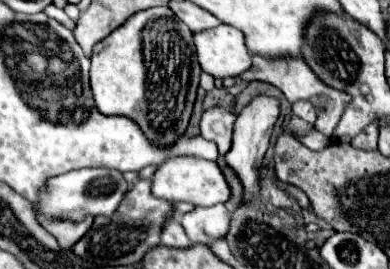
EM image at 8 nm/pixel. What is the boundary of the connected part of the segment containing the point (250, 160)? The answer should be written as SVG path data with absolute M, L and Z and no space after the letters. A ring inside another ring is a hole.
M259 94L237 114L235 128L233 128L233 146L225 154L225 160L237 172L237 176L243 182L245 200L249 200L249 194L257 194L257 190L259 190L259 182L257 182L259 166L261 166L261 160L263 160L265 152L267 152L269 138L271 138L271 132L273 132L273 124L277 122L279 112L281 110L279 110L279 100L277 98Z

